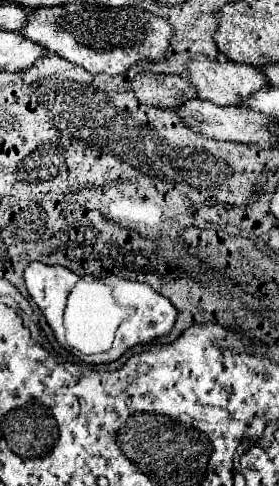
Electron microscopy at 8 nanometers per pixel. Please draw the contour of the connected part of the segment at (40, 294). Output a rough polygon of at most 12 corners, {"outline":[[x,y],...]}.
{"outline":[[31,262],[25,284],[35,304],[59,318],[67,268]]}

